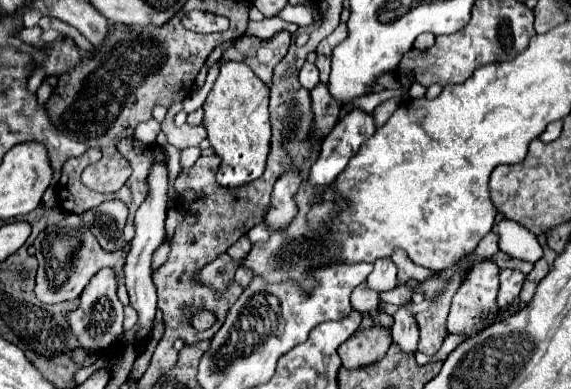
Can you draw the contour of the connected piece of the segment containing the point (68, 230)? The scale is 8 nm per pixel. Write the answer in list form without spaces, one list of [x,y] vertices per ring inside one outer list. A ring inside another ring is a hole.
[[[69,214],[67,220],[63,220],[57,226],[47,226],[33,242],[37,248],[37,260],[39,270],[35,277],[35,295],[43,304],[57,304],[71,298],[79,298],[83,288],[89,284],[91,276],[105,268],[115,266],[119,260],[125,258],[127,252],[105,252],[95,236],[89,232],[89,228],[83,226],[81,216]]]

